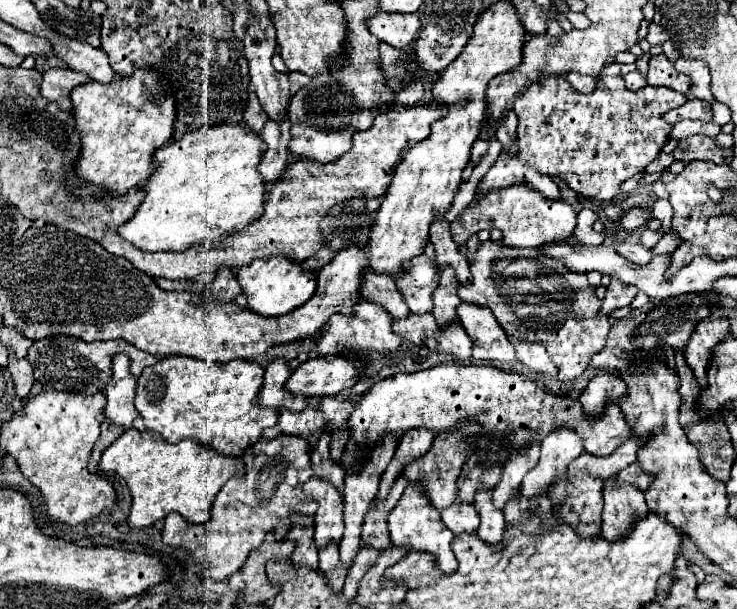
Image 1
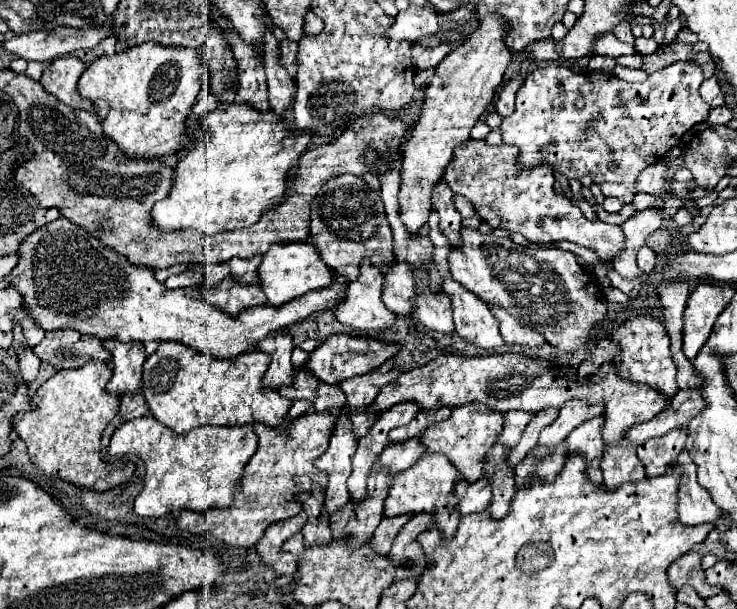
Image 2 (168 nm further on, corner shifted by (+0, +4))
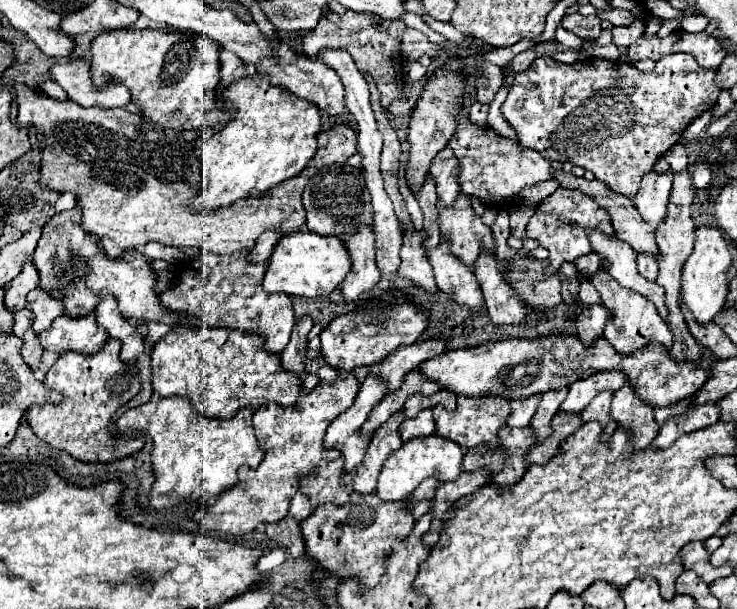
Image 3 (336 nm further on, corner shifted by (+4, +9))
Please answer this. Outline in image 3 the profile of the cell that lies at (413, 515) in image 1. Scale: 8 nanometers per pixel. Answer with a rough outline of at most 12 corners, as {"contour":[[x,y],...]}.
{"contour":[[410,438],[380,470],[382,500],[402,500],[436,474],[454,480],[462,450]]}

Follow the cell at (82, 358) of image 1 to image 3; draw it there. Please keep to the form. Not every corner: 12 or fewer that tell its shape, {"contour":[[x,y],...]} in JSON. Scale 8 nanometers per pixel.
{"contour":[[96,314],[60,316],[40,334],[46,350],[96,354],[108,338]]}

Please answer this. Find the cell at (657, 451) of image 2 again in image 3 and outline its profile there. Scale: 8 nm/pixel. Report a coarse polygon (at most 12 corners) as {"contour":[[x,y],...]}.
{"contour":[[682,398],[656,408],[654,448],[720,420],[716,402]]}

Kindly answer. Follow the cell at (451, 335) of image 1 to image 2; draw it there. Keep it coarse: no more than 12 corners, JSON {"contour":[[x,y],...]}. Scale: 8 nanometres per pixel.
{"contour":[[414,273],[412,319],[452,335],[452,305],[446,293],[428,289],[428,273]]}

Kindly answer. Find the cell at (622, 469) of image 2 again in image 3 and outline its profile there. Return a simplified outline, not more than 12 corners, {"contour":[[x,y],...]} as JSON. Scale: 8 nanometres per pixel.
{"contour":[[630,382],[614,394],[612,416],[632,432],[636,450],[660,428],[654,408]]}

